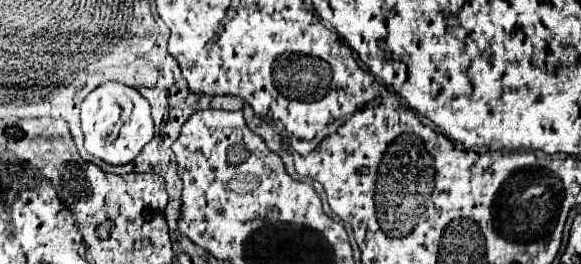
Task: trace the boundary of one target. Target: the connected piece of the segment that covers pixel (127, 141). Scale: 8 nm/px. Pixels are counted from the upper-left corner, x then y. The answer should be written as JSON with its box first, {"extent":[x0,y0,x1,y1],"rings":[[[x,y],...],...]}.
{"extent":[80,81,154,165],"rings":[[[114,81],[102,83],[82,101],[80,119],[84,131],[84,149],[110,165],[126,165],[134,161],[134,157],[138,157],[138,153],[154,137],[150,103],[136,89]]]}

